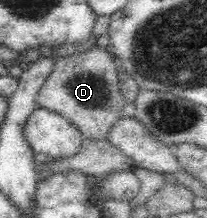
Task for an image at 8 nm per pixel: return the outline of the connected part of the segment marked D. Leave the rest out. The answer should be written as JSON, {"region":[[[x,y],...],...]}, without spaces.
{"region":[[[94,45],[90,51],[55,58],[50,75],[44,80],[35,97],[37,107],[53,111],[76,126],[83,137],[106,138],[107,129],[127,103],[121,94],[117,78],[117,61],[106,48]]]}

